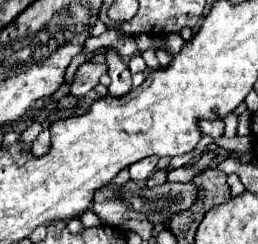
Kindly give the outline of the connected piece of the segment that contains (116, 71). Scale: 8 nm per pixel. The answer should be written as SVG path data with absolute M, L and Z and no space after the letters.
M107 49L105 61L109 65L109 77L111 77L109 93L127 95L131 91L131 71L129 71L127 63L117 55L115 49Z

